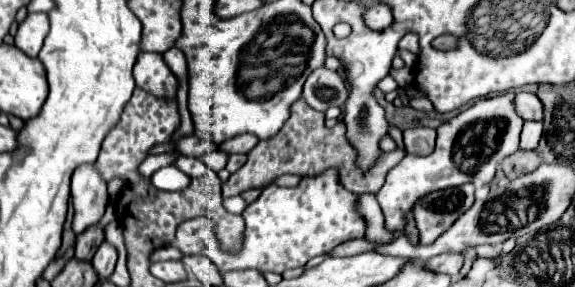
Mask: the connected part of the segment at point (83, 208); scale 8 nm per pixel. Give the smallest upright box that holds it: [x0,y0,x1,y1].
[71,164,107,234]

